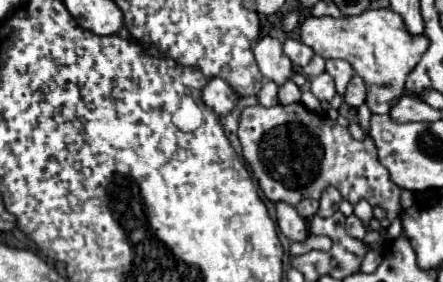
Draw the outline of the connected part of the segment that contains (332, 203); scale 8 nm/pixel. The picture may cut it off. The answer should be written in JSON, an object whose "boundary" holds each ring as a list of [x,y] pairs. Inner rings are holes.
{"boundary":[[[326,187],[322,197],[320,197],[320,211],[318,211],[318,215],[330,217],[338,209],[340,201],[342,201],[342,195],[336,191],[336,187]]]}

